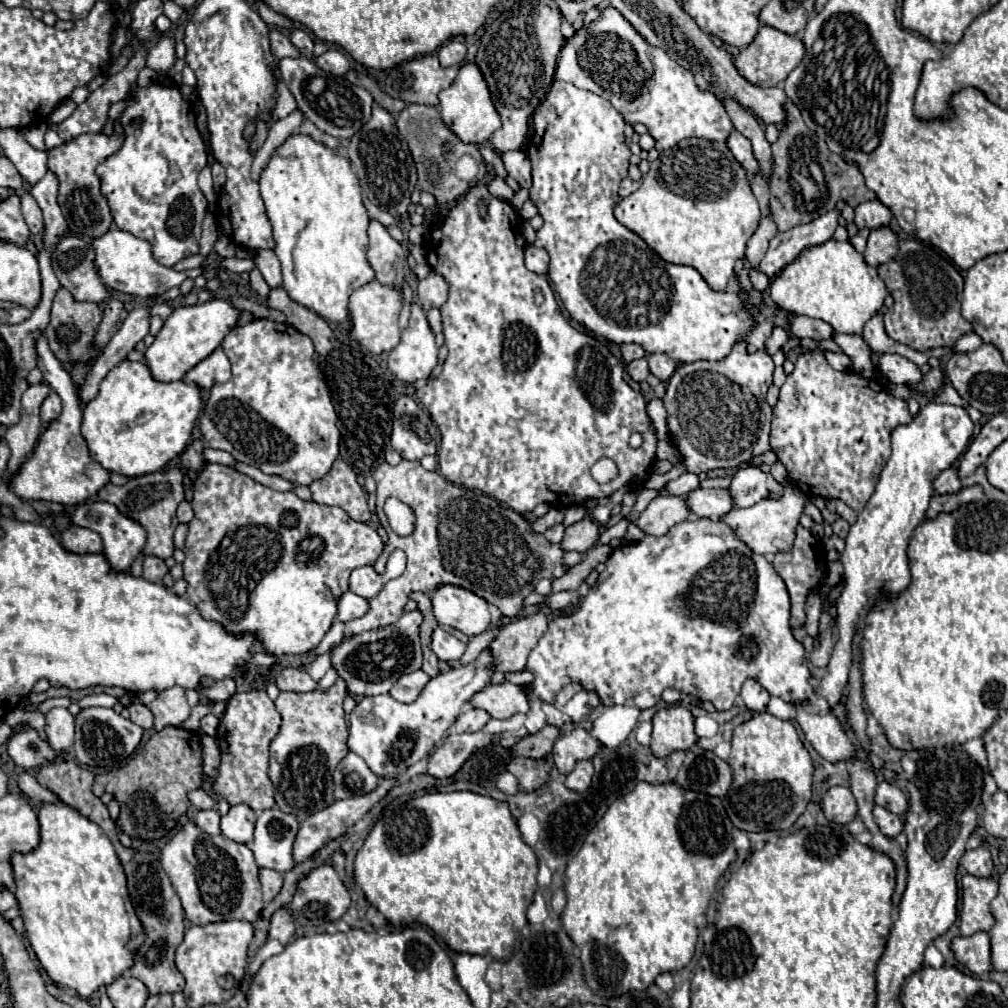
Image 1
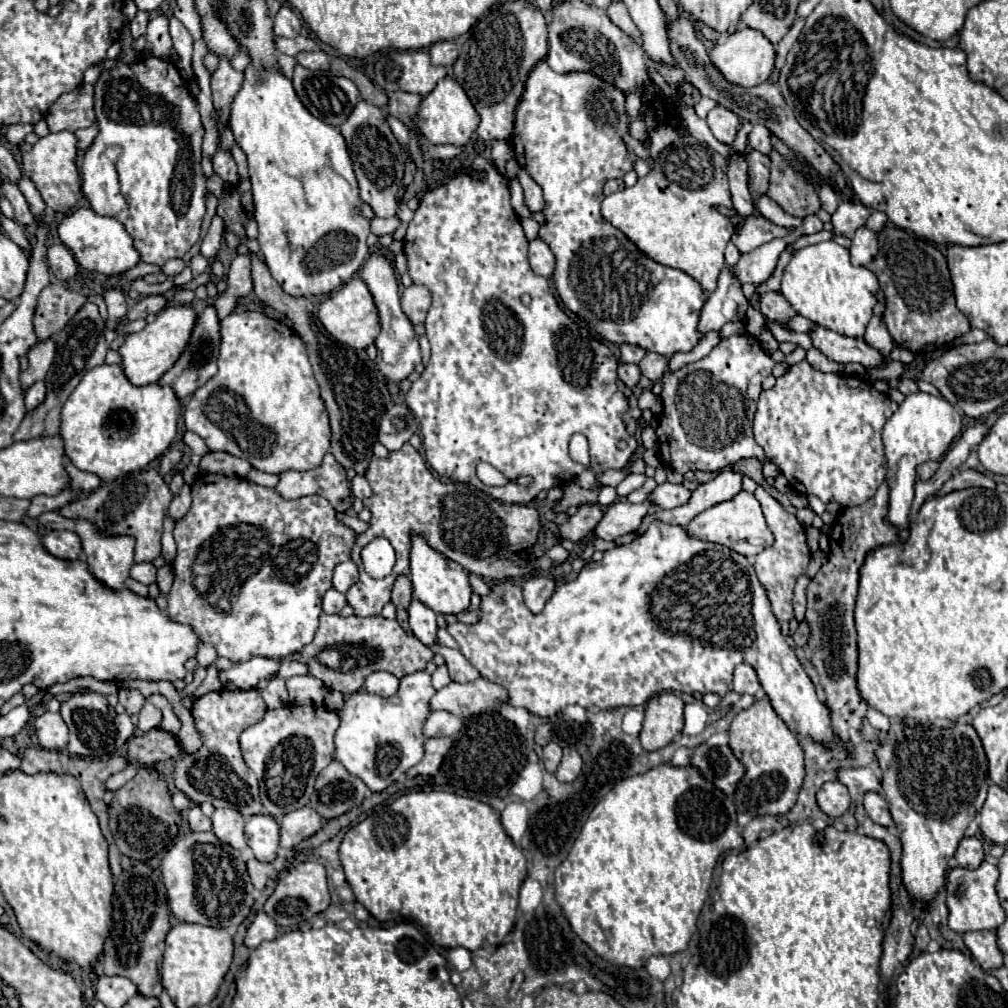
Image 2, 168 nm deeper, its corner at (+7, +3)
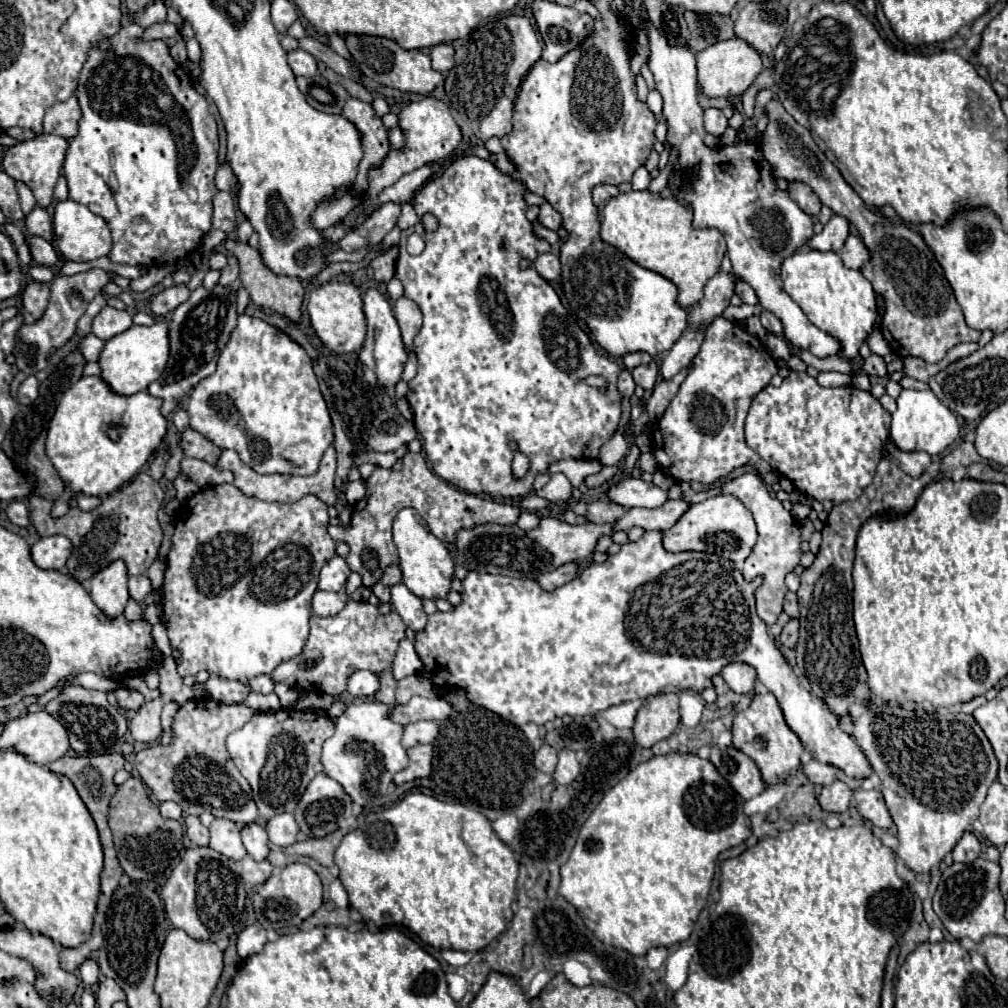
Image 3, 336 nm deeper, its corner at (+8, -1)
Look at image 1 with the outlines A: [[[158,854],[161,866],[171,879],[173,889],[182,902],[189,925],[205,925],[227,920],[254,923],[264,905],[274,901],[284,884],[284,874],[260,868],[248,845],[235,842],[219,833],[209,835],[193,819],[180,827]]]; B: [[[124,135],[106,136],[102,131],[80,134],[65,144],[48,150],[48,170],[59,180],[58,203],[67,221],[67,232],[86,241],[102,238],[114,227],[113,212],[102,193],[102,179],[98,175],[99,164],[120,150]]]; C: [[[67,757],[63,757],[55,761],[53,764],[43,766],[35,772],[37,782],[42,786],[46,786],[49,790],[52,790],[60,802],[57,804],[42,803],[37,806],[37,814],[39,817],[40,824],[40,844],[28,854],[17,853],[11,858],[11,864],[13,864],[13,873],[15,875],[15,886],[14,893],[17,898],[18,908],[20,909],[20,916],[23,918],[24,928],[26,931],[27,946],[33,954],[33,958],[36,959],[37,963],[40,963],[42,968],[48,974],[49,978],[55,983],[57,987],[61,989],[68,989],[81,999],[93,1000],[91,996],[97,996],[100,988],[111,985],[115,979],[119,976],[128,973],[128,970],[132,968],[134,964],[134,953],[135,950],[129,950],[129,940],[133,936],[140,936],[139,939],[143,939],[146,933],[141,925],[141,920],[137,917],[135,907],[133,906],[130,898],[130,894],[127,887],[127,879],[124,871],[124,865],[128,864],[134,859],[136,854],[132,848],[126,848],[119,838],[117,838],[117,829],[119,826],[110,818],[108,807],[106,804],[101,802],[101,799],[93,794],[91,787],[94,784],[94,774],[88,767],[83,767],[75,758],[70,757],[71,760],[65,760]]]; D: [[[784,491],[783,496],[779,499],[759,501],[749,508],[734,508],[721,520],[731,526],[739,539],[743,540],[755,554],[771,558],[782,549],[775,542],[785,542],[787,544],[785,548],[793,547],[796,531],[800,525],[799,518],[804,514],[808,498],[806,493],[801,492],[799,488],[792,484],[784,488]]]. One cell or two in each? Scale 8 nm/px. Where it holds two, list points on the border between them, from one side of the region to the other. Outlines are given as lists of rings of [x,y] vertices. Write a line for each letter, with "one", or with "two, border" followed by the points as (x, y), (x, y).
A: two, border (259, 869), (257, 875), (264, 904)
B: one
C: two, border (60, 802), (74, 807), (92, 821), (108, 837), (118, 860), (123, 865)
D: one

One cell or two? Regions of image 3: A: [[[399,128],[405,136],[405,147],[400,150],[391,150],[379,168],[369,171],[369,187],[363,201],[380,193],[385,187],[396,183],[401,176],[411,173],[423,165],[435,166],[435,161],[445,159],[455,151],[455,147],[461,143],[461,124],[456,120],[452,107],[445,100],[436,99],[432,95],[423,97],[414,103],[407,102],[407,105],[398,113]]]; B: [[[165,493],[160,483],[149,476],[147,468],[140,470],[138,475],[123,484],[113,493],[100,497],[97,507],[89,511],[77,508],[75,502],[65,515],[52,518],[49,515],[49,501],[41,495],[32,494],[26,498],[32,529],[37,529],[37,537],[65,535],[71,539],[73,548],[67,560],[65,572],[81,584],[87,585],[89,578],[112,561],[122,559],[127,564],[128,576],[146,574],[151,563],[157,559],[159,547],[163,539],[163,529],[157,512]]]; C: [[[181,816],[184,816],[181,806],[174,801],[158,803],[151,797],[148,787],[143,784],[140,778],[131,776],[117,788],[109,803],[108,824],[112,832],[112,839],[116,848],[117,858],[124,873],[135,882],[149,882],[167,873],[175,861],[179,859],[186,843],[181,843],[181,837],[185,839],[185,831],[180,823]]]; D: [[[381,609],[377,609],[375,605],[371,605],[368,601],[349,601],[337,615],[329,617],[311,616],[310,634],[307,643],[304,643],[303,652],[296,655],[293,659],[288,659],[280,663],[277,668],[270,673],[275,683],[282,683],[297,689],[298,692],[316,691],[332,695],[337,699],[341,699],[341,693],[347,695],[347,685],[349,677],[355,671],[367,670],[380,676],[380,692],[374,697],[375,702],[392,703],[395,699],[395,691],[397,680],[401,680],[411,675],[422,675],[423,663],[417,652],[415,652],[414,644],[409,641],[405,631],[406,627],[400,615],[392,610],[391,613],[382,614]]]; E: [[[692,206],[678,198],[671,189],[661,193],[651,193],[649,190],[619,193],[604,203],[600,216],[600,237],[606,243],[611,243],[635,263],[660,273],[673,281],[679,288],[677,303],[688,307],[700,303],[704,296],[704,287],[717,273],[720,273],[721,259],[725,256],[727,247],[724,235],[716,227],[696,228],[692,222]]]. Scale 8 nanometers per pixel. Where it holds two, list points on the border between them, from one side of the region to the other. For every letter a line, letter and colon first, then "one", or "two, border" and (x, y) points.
A: one
B: one
C: two, border (159, 803), (158, 809), (162, 816), (178, 820)
D: two, border (406, 638), (398, 644), (392, 661), (392, 676), (396, 680)
E: one

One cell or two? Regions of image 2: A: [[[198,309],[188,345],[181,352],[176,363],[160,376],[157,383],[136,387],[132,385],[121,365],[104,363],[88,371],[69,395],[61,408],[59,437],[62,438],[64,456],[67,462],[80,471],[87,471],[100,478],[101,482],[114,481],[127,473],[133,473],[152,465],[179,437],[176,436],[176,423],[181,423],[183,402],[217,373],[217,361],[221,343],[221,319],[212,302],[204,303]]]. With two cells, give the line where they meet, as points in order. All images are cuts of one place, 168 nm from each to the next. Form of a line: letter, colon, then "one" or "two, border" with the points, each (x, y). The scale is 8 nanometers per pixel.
A: two, border (157, 383), (168, 385), (182, 402)

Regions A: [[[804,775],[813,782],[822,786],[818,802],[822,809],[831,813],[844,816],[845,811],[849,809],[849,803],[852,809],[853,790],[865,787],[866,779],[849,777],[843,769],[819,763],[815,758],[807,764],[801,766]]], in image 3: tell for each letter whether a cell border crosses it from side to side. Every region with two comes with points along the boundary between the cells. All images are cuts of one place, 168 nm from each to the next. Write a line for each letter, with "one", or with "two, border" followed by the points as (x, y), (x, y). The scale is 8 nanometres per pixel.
A: two, border (822, 786), (835, 780), (842, 780), (852, 790)

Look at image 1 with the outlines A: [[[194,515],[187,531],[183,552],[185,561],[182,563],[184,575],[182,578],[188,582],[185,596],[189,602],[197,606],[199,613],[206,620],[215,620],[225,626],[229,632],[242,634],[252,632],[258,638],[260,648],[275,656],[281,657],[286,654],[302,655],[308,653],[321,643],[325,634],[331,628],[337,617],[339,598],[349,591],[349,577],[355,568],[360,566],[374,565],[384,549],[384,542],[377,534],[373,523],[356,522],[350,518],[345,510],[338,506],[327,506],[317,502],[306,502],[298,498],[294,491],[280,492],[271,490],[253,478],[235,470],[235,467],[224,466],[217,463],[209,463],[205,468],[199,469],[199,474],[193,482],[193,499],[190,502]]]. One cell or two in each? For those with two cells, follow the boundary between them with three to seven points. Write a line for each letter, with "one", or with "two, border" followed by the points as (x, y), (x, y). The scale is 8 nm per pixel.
A: one

